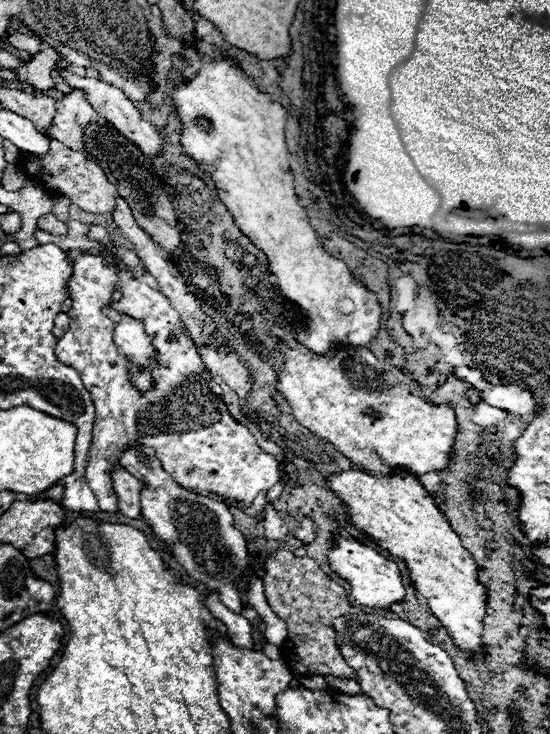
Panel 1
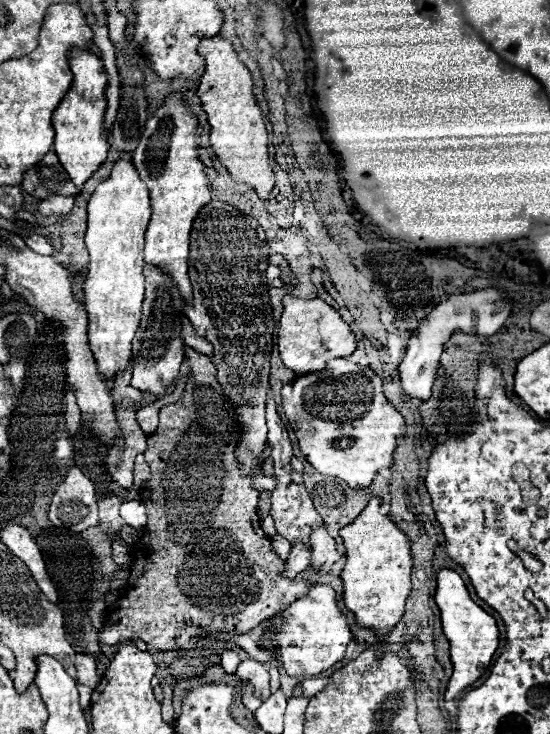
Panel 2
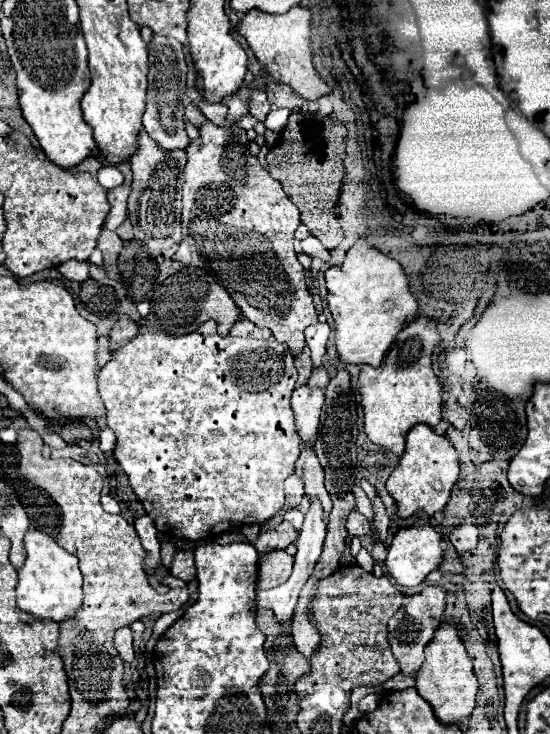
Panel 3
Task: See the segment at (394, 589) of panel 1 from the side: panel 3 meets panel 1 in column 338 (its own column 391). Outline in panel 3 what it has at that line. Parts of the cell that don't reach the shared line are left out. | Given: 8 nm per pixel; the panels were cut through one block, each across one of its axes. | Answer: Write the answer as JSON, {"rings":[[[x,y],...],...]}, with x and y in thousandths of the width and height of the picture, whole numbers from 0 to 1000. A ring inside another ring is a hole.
{"rings":[[[767,708],[749,717],[749,719],[735,719],[724,728],[716,728],[716,733],[705,741],[705,757],[698,763],[705,782],[727,796],[727,798],[760,798],[785,777],[793,777],[804,766],[804,733],[800,728],[771,714]]]}

